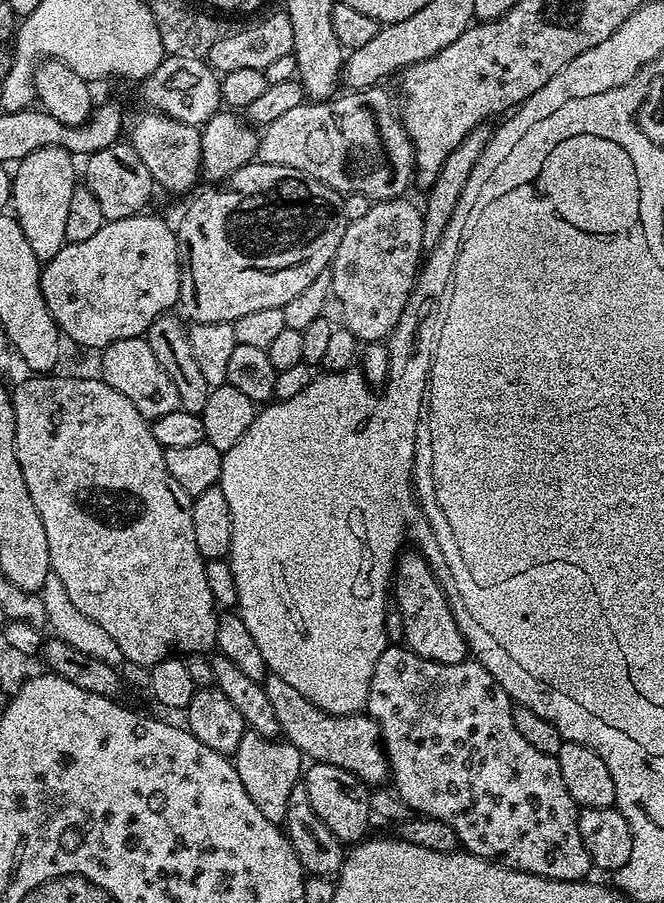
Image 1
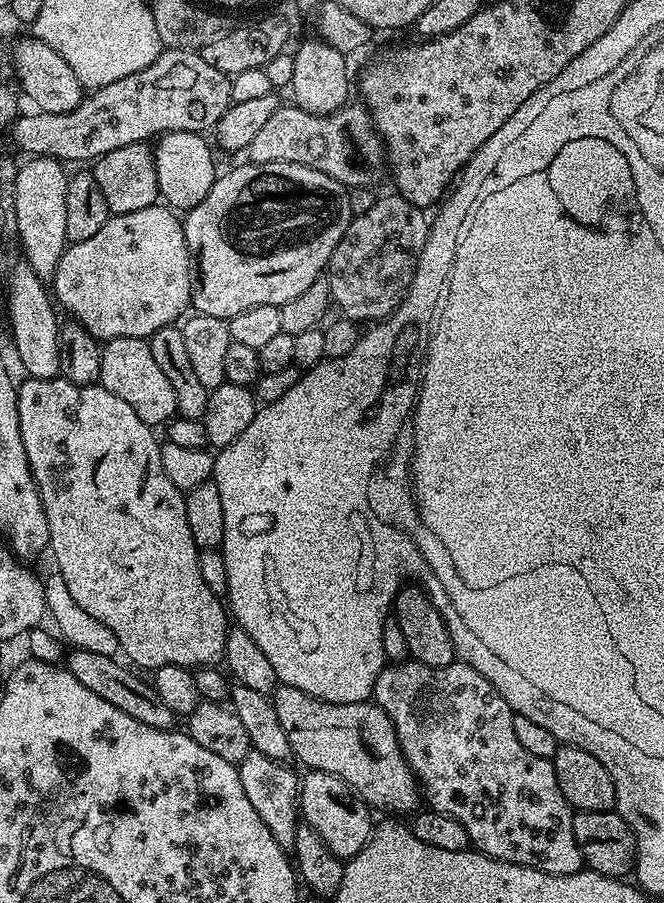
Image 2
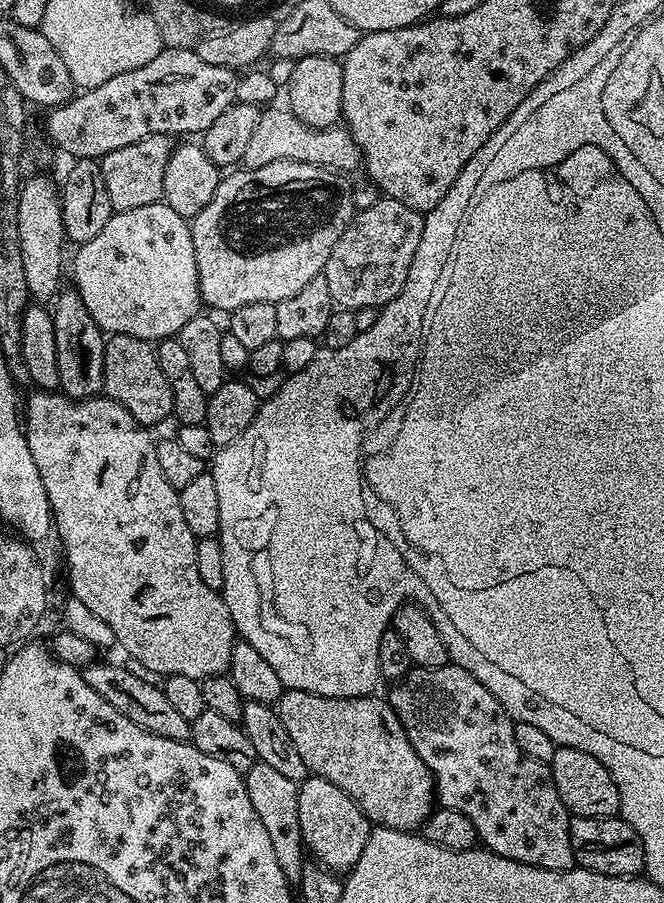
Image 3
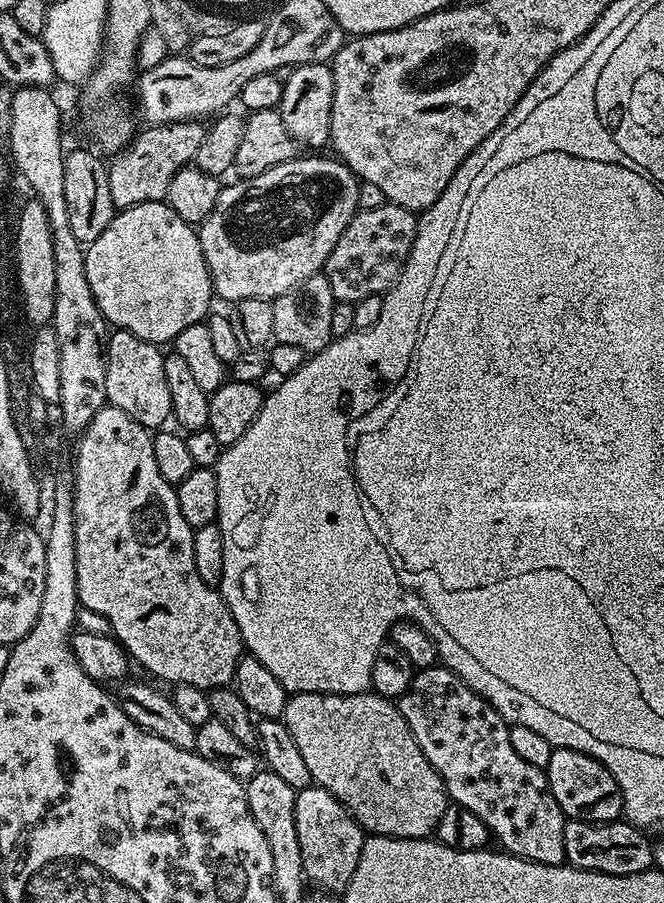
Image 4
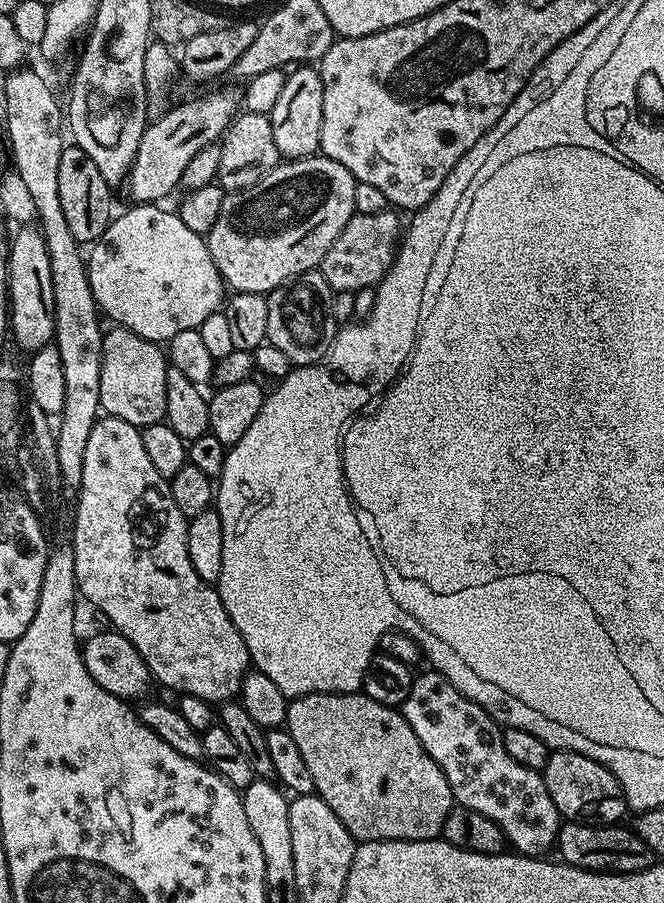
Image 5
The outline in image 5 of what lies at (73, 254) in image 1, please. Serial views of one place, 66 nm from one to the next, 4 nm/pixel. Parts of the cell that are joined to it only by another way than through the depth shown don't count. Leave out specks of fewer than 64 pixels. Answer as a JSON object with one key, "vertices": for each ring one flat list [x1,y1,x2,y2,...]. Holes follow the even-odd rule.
{"vertices":[[149,202,147,204,133,203,131,207,132,208,126,209,121,216,119,213,119,215,109,222,106,231,91,245,92,253,90,251,87,253,86,263,88,266,88,277,90,278,90,290,96,299,97,309,99,309,107,319,109,316,109,318,112,319,111,323,113,325,128,328,134,334,138,334,147,340,167,342,174,338,174,334,182,334,182,330,199,328,202,322,206,322,206,318,210,318,210,314,217,312,221,307,222,301,225,299,226,285,224,279,218,274,218,266,214,266,214,258,210,258,207,239,205,239,201,233,189,230,186,227,186,222,182,222,179,214,175,211,167,212,166,209,160,208,164,206,156,202]]}

